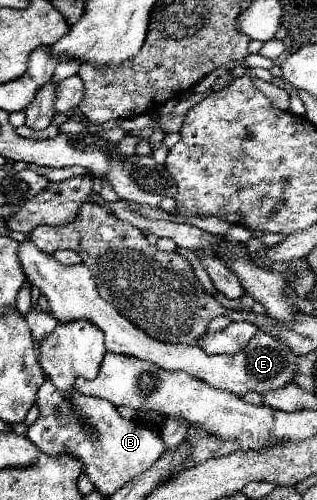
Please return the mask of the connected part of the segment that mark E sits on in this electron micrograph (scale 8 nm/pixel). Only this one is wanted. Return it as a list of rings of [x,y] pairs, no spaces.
[[[25,240],[19,244],[19,260],[23,266],[25,276],[29,278],[31,286],[39,288],[39,292],[47,298],[51,312],[59,322],[71,322],[71,320],[91,320],[95,326],[99,326],[105,334],[107,350],[119,352],[127,356],[135,356],[147,362],[157,364],[163,370],[183,370],[213,388],[229,390],[237,396],[243,396],[247,392],[267,392],[281,386],[287,386],[293,382],[295,376],[295,364],[299,354],[295,354],[285,342],[271,336],[269,332],[257,330],[257,334],[249,340],[245,350],[237,354],[217,354],[209,356],[199,346],[187,346],[187,344],[165,344],[161,340],[149,338],[141,328],[135,328],[131,322],[121,316],[113,304],[103,300],[97,292],[97,286],[91,278],[91,272],[85,264],[77,266],[65,266],[59,264],[51,254],[45,254],[35,248],[31,240]]]

